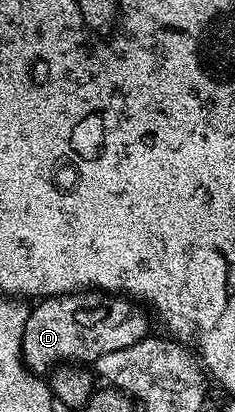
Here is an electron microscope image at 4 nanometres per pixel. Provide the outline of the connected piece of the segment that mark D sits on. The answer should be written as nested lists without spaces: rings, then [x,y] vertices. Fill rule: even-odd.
[[[53,295],[35,302],[30,307],[30,316],[22,334],[22,362],[34,373],[49,372],[65,363],[93,365],[106,353],[128,349],[128,345],[136,345],[151,334],[151,316],[146,316],[137,302],[126,297],[111,299],[114,300],[107,305],[106,312],[99,319],[90,319],[87,323],[82,323],[78,316],[78,303],[74,295]]]

